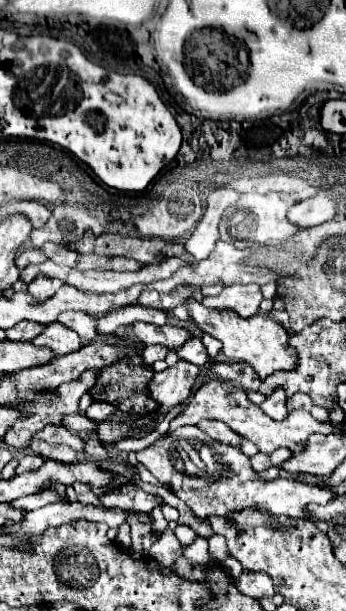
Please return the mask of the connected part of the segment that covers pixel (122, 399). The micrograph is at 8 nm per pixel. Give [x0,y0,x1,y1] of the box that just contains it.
[90,356,154,414]

